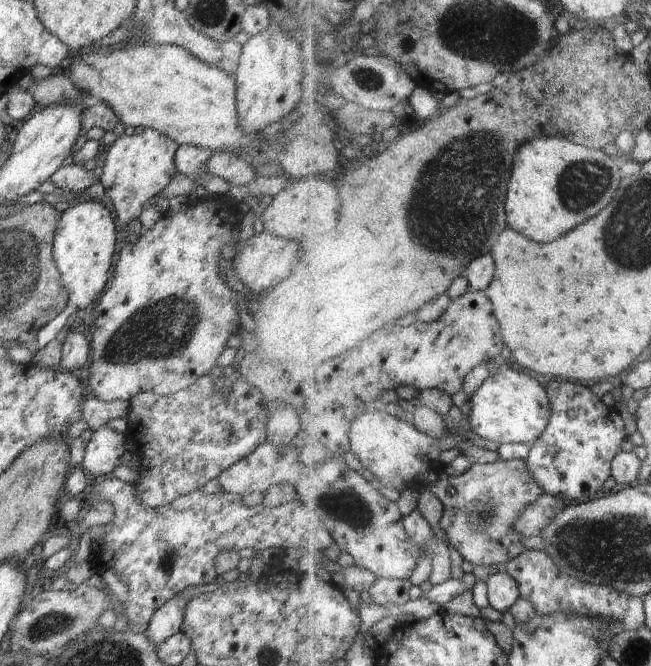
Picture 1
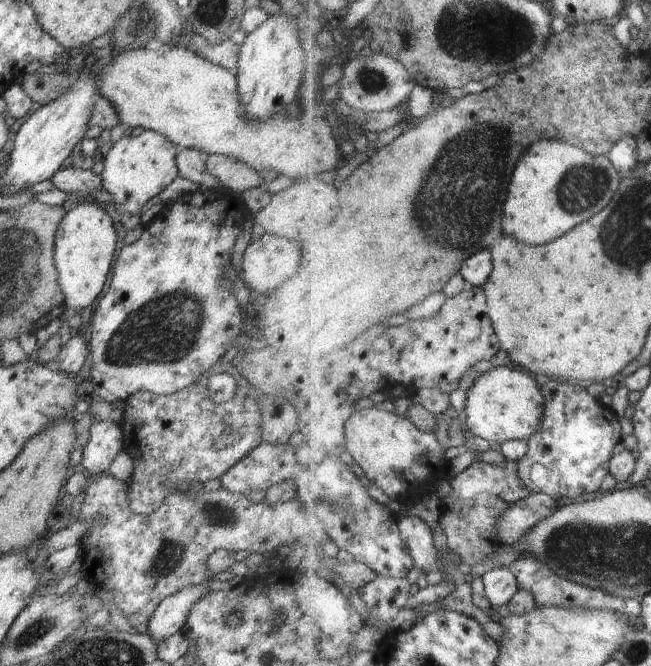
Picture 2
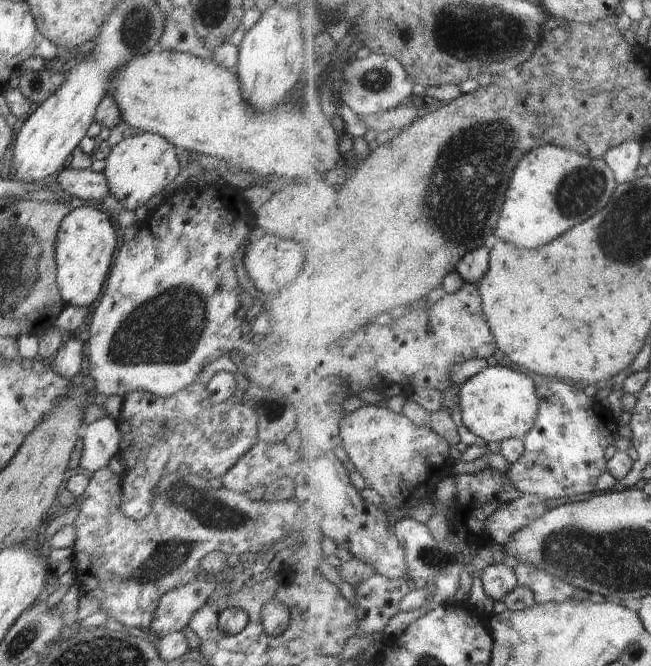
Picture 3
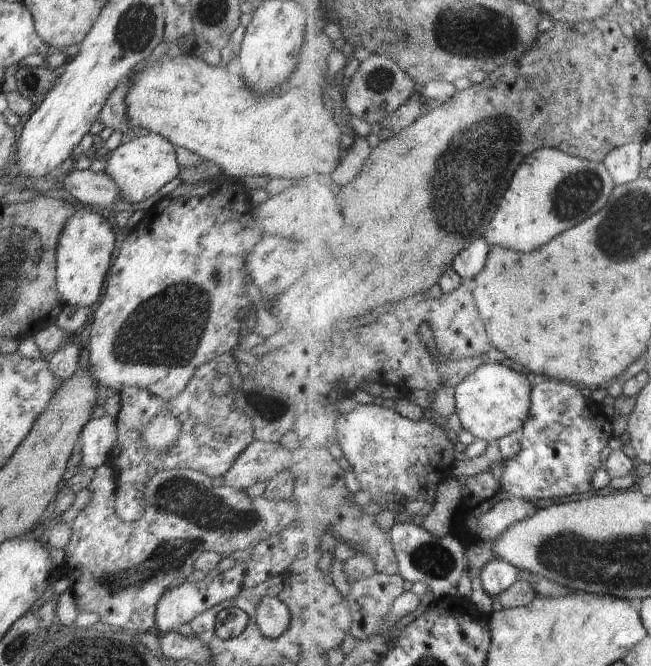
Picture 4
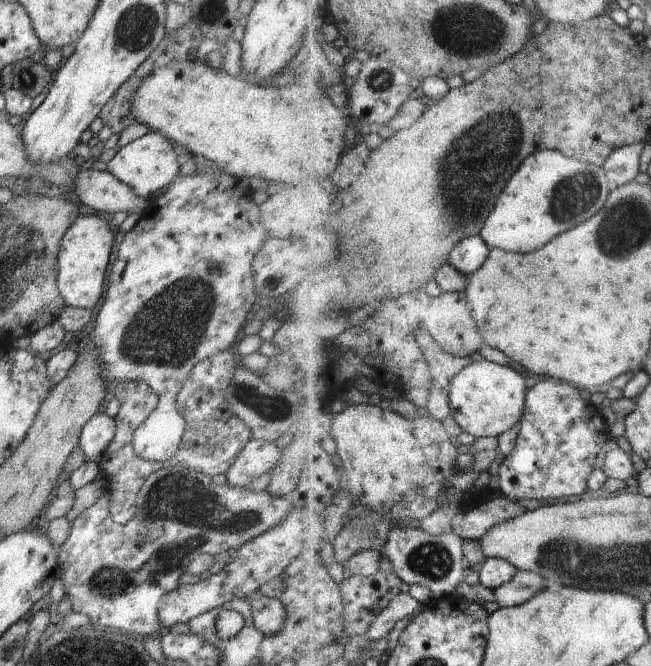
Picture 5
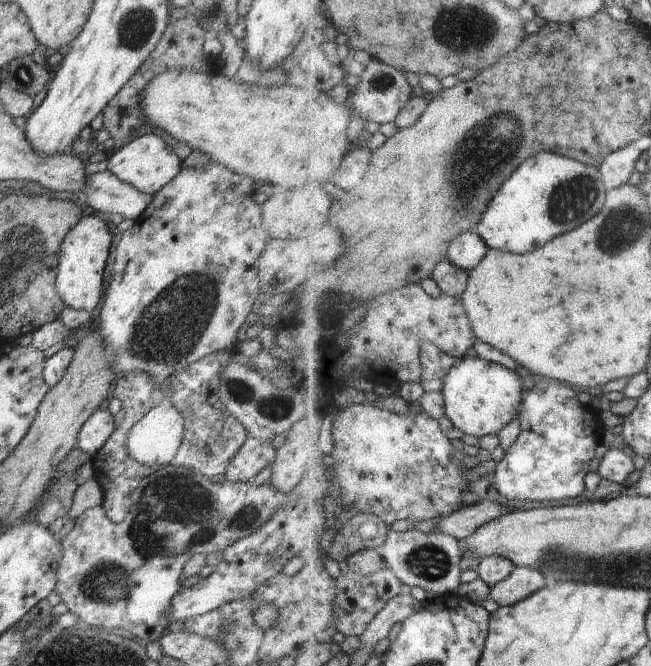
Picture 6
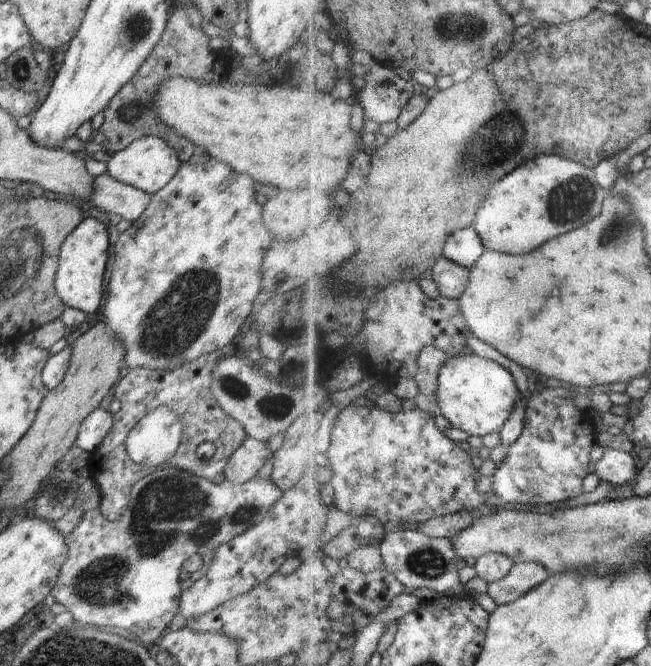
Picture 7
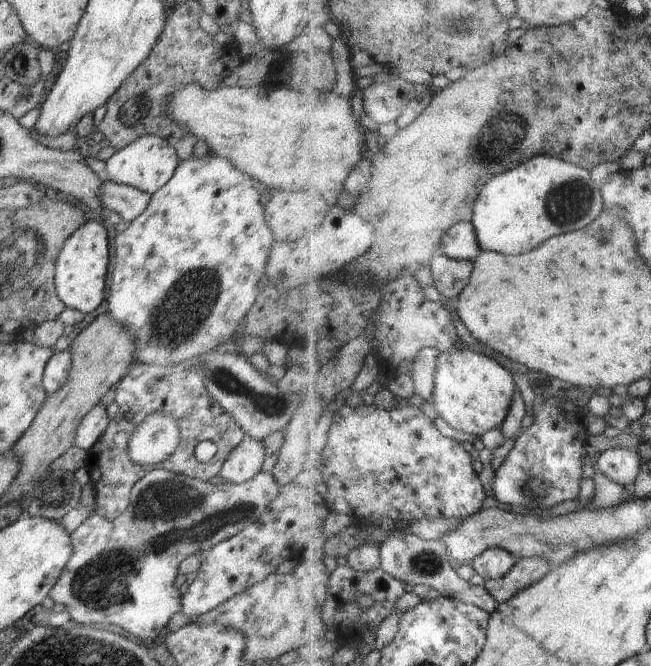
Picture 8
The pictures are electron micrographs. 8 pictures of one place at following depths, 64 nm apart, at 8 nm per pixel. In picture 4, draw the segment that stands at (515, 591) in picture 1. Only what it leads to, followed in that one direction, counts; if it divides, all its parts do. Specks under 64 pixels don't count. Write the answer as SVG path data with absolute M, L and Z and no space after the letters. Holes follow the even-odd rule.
M504 559L492 560L481 572L481 578L488 594L498 598L508 592L518 579L521 570L510 561Z

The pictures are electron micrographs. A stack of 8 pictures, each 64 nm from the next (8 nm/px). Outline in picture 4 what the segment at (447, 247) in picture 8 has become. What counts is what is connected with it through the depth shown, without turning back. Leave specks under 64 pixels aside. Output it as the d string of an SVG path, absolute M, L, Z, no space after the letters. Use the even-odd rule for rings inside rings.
M487 239L476 240L454 260L453 267L465 278L475 279L486 270L492 246Z

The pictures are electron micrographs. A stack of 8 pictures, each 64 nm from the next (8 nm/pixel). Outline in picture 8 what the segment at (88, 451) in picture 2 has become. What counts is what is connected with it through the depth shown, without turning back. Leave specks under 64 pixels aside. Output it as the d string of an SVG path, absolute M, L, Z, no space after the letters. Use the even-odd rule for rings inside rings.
M102 403L92 408L78 425L75 445L89 451L102 438L109 422L106 407Z

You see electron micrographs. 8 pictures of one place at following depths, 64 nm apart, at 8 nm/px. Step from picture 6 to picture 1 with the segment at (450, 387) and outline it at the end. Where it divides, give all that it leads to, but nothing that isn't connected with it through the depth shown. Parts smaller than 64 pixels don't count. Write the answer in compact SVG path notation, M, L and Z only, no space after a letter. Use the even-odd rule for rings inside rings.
M504 368L495 376L488 377L480 388L470 389L471 420L470 427L482 438L488 441L504 443L524 443L533 445L536 440L544 436L544 432L550 426L552 420L552 398L548 396L548 390L542 386L534 376L526 374L527 371Z

